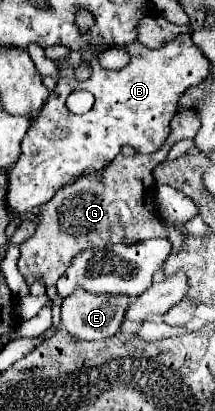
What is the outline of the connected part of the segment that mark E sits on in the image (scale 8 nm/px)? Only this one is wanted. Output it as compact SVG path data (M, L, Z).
M78 289L62 303L62 327L76 339L100 341L116 335L128 297L92 297Z

